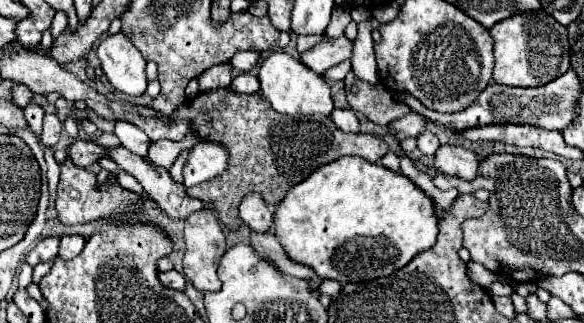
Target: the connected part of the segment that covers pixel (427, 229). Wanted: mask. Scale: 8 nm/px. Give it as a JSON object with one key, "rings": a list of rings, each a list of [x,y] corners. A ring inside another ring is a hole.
{"rings":[[[343,156],[315,170],[303,184],[291,188],[283,204],[275,210],[275,236],[287,248],[287,254],[301,264],[319,272],[321,278],[347,282],[367,282],[407,266],[417,254],[433,248],[437,242],[437,216],[433,200],[401,172],[387,170],[381,164],[367,162],[357,156]]]}

